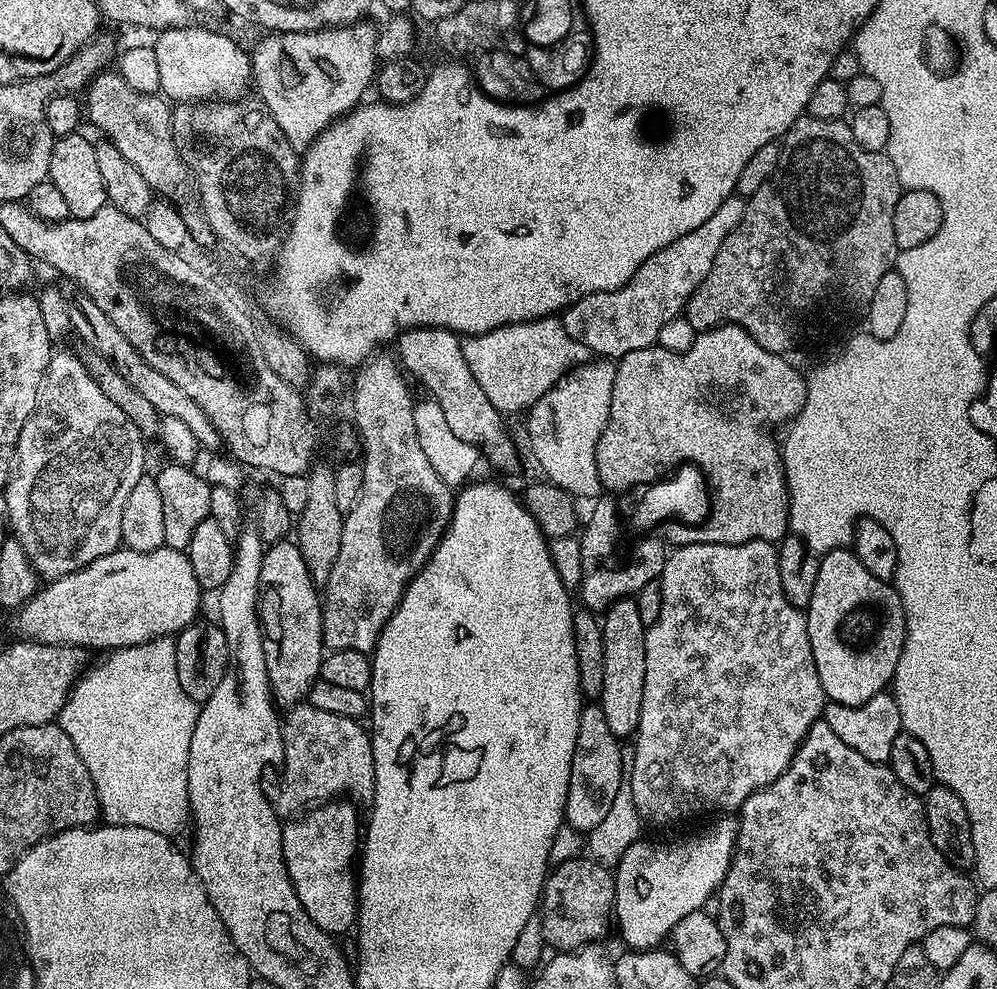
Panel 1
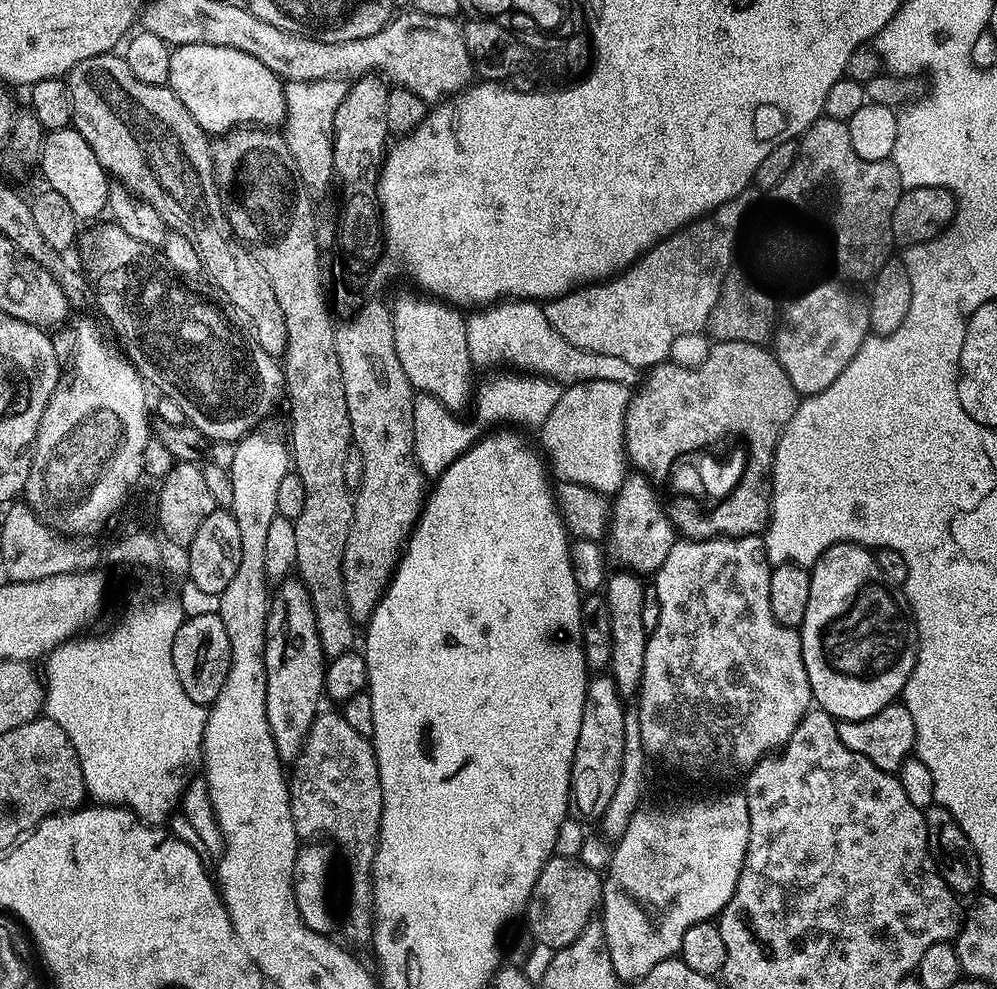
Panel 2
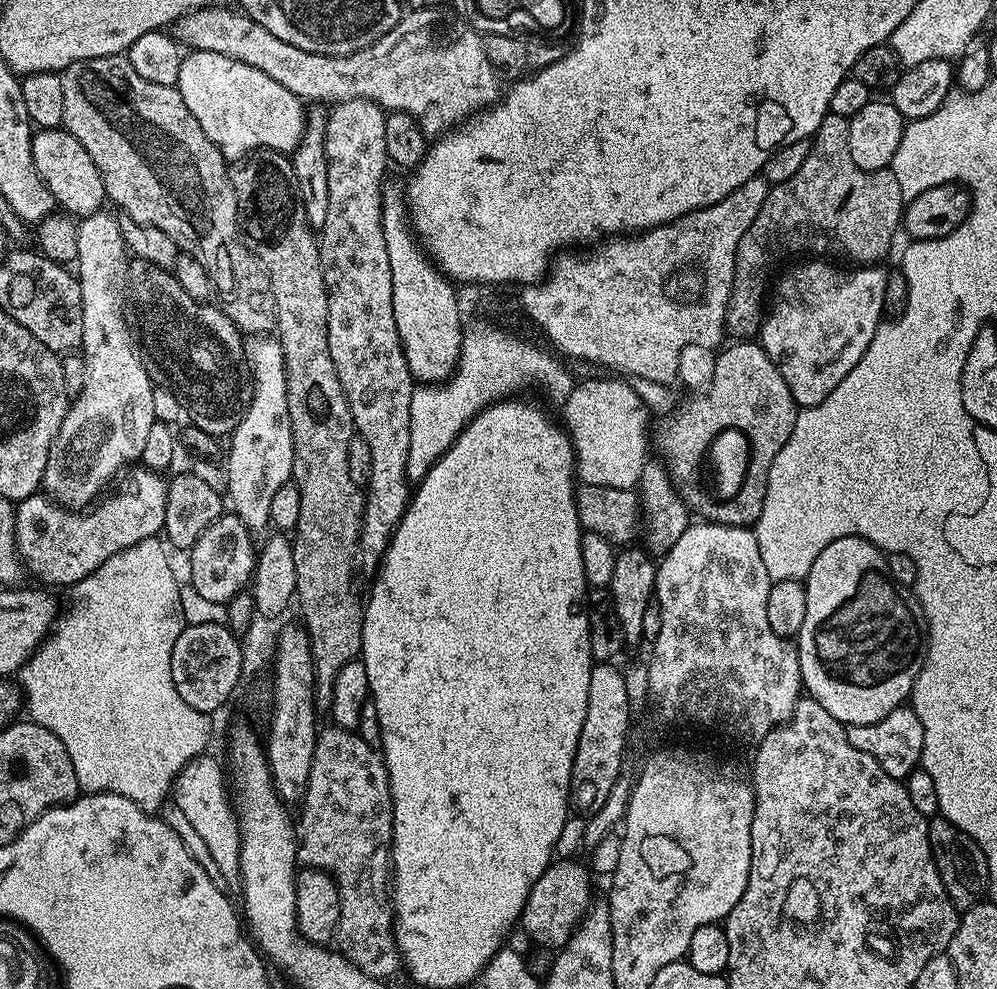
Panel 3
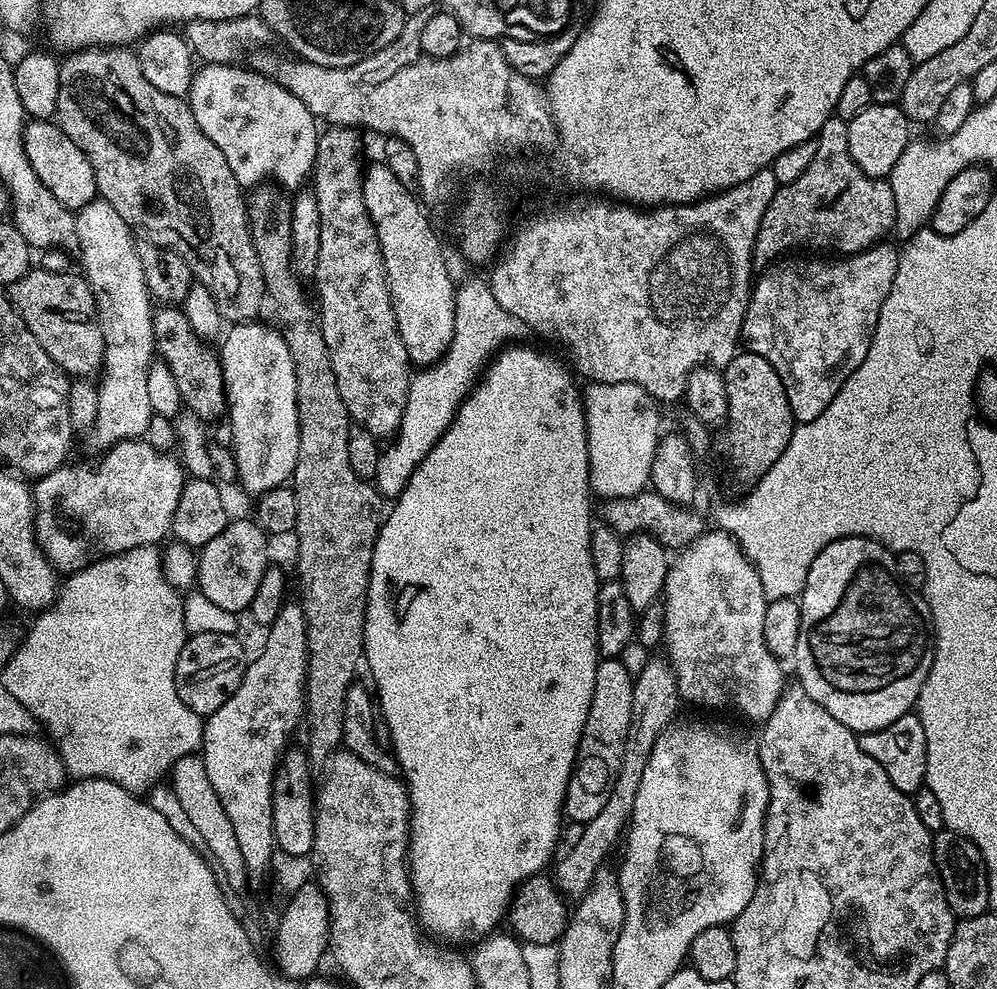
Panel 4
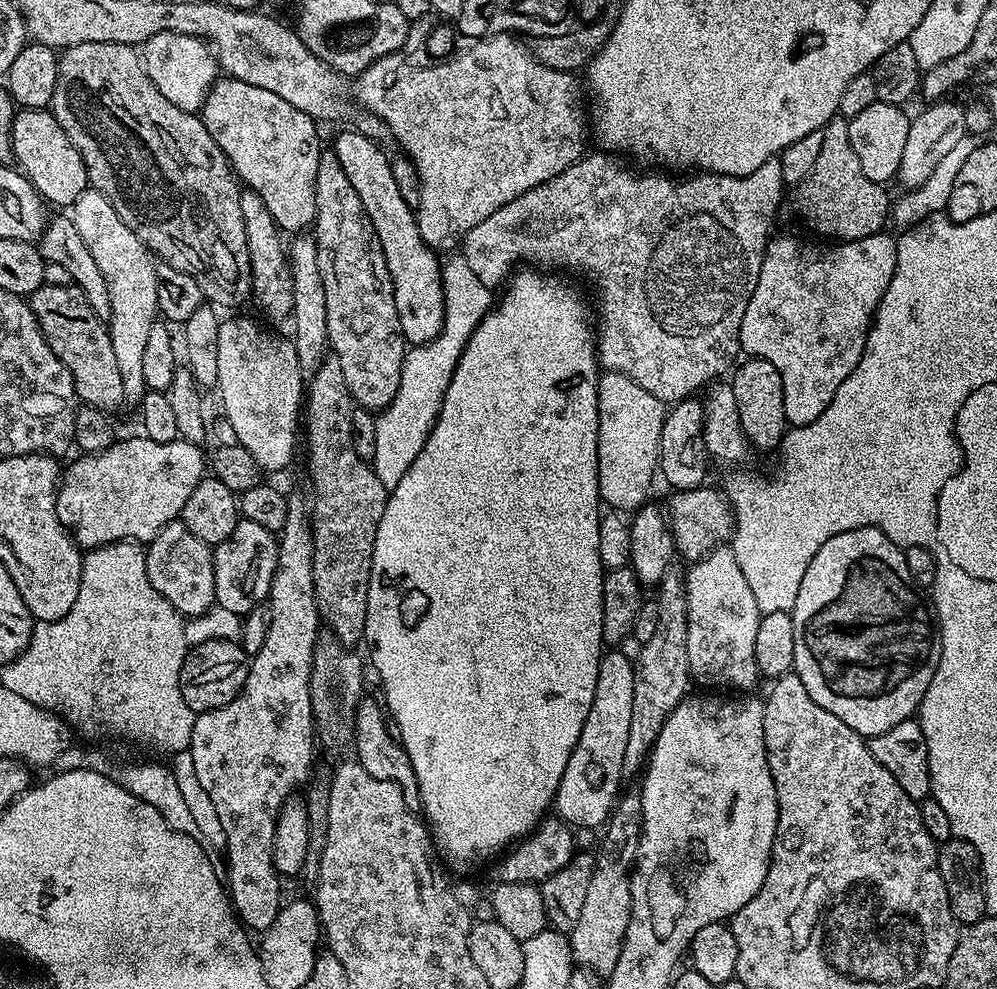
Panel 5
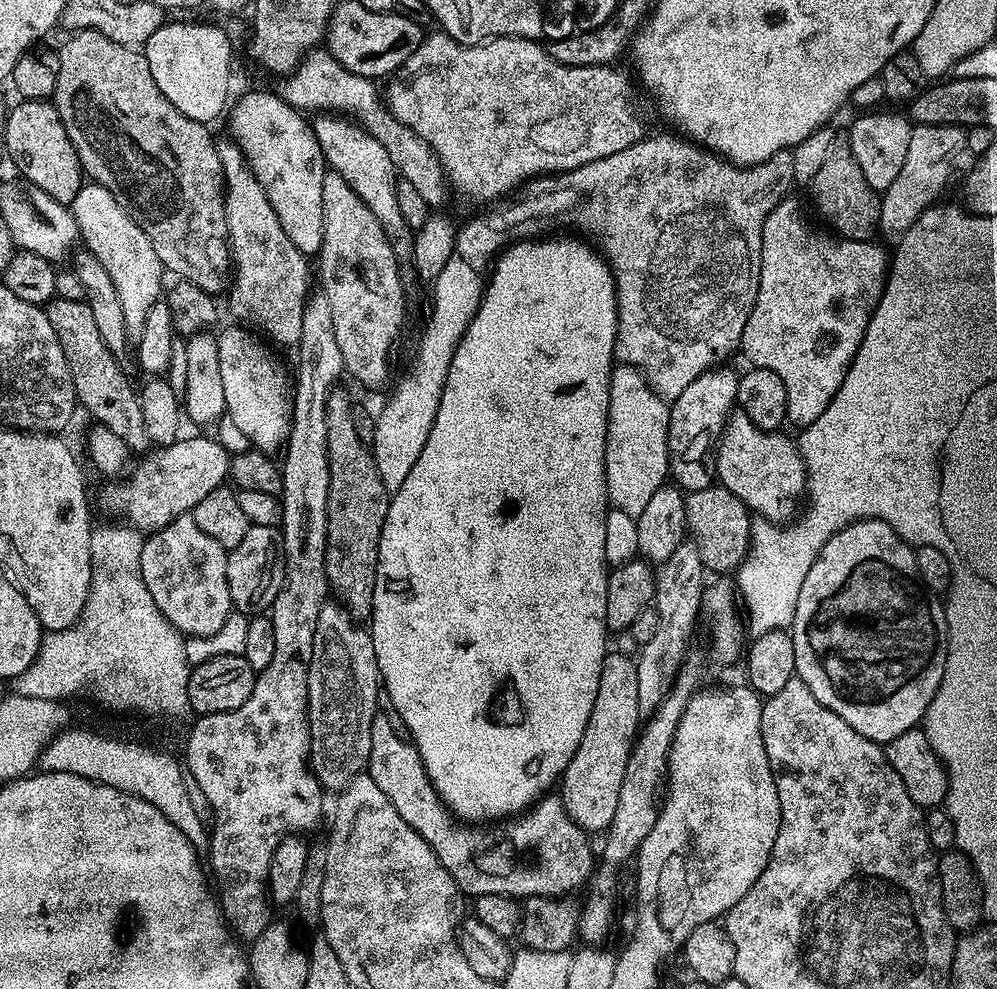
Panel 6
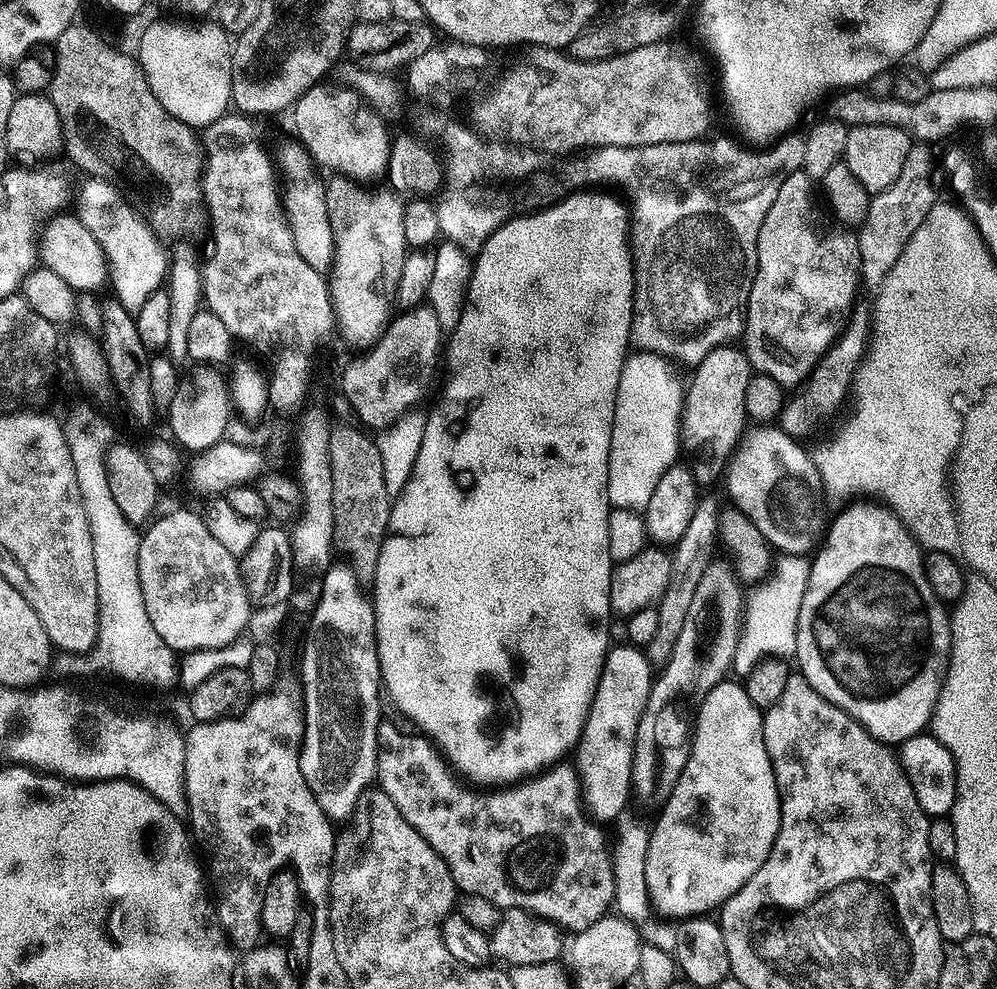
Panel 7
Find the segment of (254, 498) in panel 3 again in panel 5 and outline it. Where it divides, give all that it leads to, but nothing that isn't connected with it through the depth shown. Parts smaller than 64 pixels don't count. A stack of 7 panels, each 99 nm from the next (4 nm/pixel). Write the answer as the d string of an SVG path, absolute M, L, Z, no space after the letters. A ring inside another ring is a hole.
M225 319L218 330L218 393L224 403L223 419L234 426L236 442L250 452L261 473L280 472L296 452L296 431L302 428L302 401L306 377L300 369L296 345L272 332L263 332L252 320Z

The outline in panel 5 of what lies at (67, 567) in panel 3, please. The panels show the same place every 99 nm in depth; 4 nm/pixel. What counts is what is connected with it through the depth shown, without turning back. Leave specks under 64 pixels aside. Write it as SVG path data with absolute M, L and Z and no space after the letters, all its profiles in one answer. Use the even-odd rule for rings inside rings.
M138 434L132 436L129 440L117 439L111 447L101 452L81 455L81 460L73 462L69 468L65 467L62 472L62 480L66 485L76 484L76 488L72 488L69 492L61 491L58 496L58 515L65 525L71 526L74 529L74 536L77 541L85 549L91 550L100 547L102 544L122 544L125 542L151 542L159 534L164 527L179 517L180 512L186 506L186 500L190 498L190 494L194 494L194 490L199 486L200 481L206 476L206 452L199 444L192 444L181 438L177 438L170 442L154 442L149 440L146 435Z

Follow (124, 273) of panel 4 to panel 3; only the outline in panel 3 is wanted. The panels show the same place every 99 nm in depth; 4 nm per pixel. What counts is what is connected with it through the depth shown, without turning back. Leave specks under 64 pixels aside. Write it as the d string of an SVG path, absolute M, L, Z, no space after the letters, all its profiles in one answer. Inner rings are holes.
M101 210L94 215L85 216L77 225L74 268L81 286L84 381L82 390L69 403L68 412L62 418L62 426L50 446L42 485L43 491L51 499L73 510L87 509L125 471L126 466L135 465L141 459L150 426L157 421L152 393L154 385L148 377L148 371L144 369L133 329L124 321L124 304L120 301L120 291L124 288L124 262L128 259L128 251L124 247L119 221L106 213Z

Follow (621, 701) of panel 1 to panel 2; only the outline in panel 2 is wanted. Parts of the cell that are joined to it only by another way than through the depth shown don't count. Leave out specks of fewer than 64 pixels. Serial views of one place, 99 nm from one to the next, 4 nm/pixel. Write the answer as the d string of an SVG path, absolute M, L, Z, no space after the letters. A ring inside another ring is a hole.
M616 570L607 577L602 589L604 601L610 610L610 634L612 635L612 662L610 675L621 697L635 697L640 691L642 666L646 662L646 642L648 631L642 626L642 602L644 601L645 581L627 571Z

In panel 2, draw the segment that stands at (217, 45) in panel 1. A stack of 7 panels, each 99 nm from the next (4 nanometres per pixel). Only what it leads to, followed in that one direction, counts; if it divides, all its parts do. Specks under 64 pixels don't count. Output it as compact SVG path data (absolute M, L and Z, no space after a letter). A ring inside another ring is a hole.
M230 46L173 47L167 87L182 98L182 106L190 110L200 129L209 134L231 132L237 126L276 126L284 118L284 84L280 77L262 66L258 58Z

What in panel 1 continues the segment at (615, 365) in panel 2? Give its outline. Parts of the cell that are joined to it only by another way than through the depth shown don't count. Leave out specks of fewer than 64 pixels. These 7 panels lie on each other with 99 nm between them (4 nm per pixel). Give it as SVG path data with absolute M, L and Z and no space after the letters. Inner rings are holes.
M543 316L521 324L507 324L486 334L467 337L463 341L464 357L478 386L486 391L492 405L501 414L508 412L527 413L538 398L546 394L556 383L577 368L593 359L593 352L582 342L574 342L566 334L563 319Z

